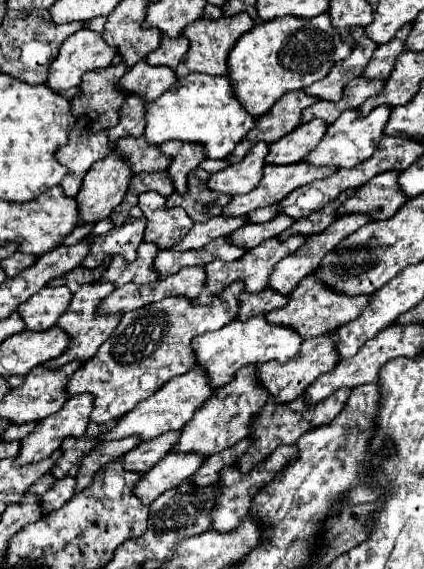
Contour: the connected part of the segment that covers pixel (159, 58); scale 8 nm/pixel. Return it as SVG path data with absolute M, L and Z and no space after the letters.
M163 35L159 47L151 51L145 61L149 65L167 65L175 69L183 59L183 55L187 53L187 49L189 49L189 39L185 39L183 35L179 35L177 39L169 39L167 35Z

